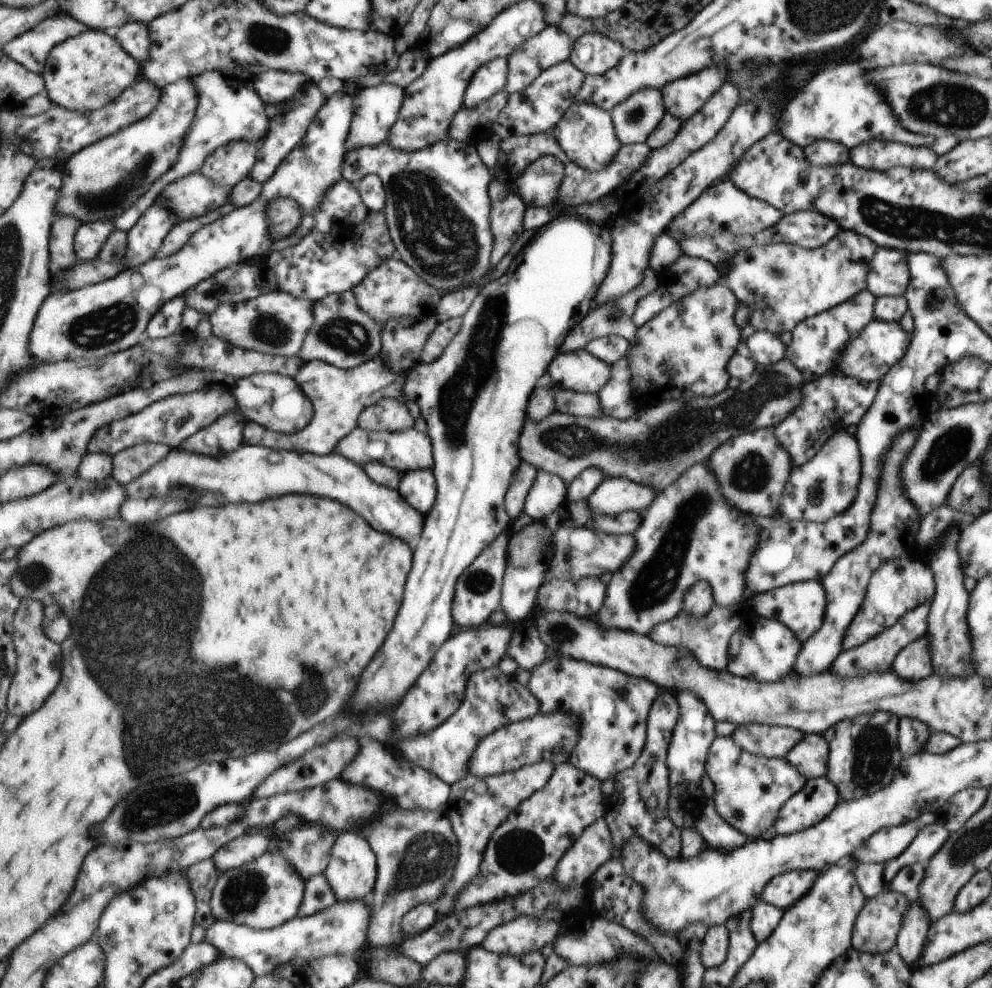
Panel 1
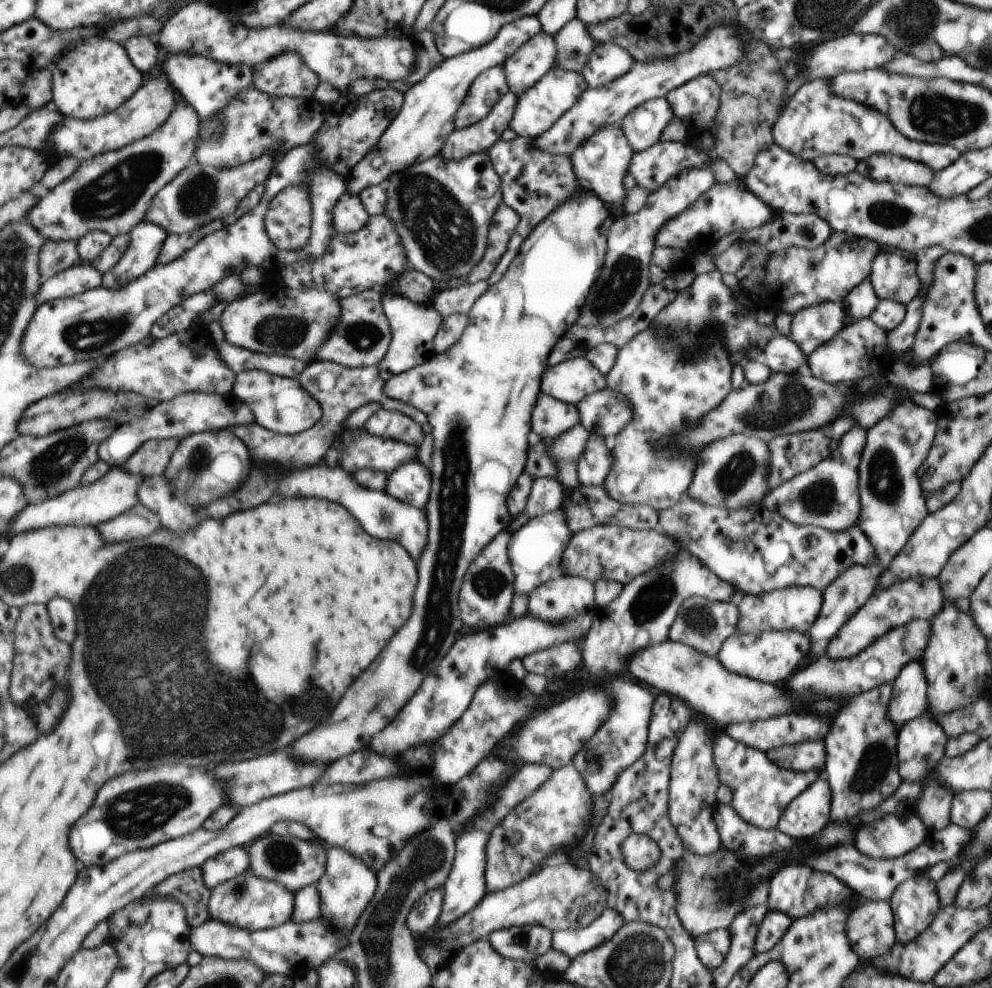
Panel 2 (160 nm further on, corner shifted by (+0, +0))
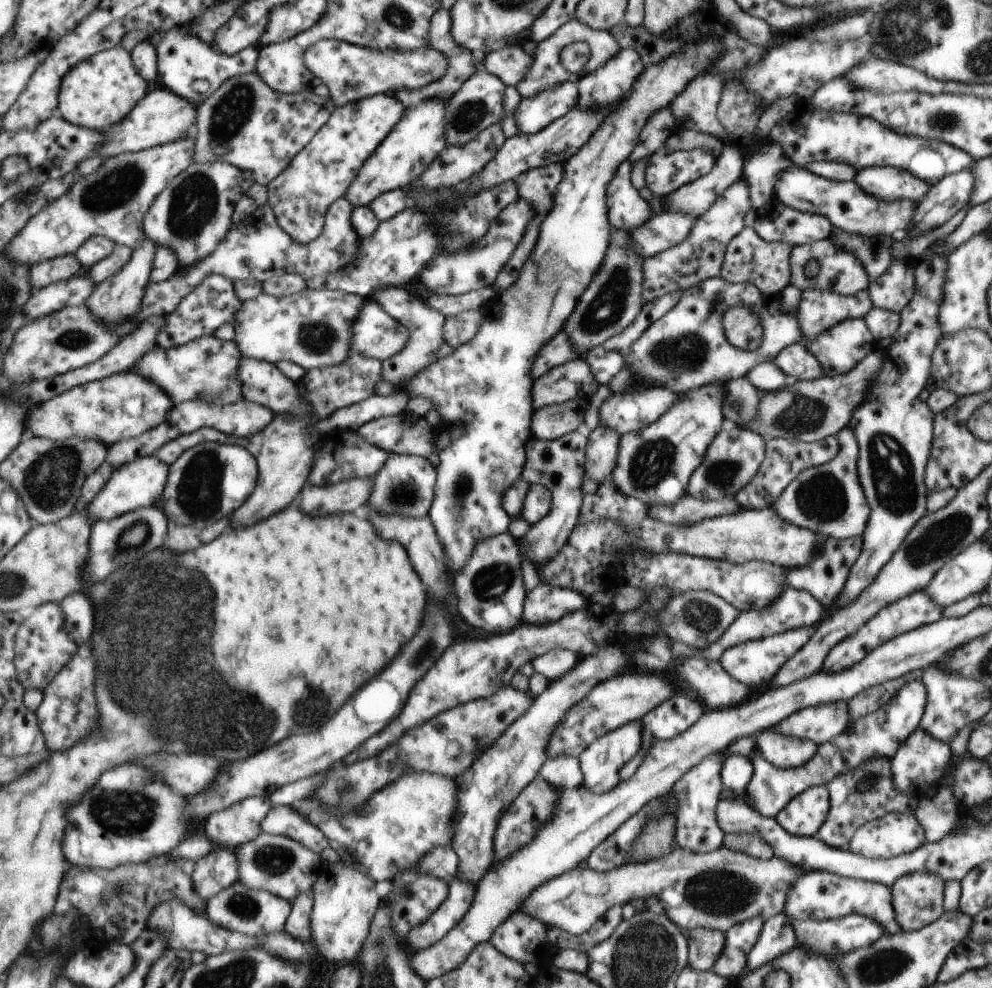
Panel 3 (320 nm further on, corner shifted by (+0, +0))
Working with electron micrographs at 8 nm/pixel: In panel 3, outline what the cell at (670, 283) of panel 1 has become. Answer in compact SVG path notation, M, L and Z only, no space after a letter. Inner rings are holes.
M718 276L707 278L683 291L679 302L631 344L623 355L625 366L631 368L631 376L641 380L643 386L667 388L675 395L703 387L703 384L726 384L742 379L755 364L773 361L783 348L802 342L802 330L795 313L782 312L779 304L779 294L761 295L751 283L730 283ZM737 302L755 312L761 324L761 344L755 350L739 350L723 336L721 316L727 306Z

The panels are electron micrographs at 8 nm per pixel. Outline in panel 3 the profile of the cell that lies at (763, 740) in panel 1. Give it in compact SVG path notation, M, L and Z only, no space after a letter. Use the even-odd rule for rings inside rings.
M846 702L819 704L799 710L773 726L775 732L795 739L806 739L815 745L831 742L849 727Z

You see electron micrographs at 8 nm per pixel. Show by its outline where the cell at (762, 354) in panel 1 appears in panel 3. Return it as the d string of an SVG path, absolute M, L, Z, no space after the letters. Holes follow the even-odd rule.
M800 342L783 348L775 356L773 364L790 380L816 380L825 376L825 370Z

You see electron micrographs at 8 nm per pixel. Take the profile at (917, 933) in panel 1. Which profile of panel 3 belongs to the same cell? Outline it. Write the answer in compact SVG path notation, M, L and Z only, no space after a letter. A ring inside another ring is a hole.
M915 872L895 880L890 890L890 905L903 932L913 932L934 923L942 916L943 880L937 874Z

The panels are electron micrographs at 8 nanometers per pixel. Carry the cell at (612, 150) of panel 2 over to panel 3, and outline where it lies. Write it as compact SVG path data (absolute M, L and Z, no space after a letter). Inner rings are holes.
M627 160L615 172L611 190L607 192L607 204L611 204L611 226L633 231L642 227L651 218L650 206L631 186L630 174L633 162Z

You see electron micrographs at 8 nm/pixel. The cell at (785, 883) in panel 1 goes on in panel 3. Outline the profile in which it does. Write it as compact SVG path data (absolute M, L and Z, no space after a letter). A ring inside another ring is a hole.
M806 871L794 884L787 888L786 905L783 914L795 920L839 919L846 915L860 915L873 918L886 930L886 935L901 931L895 921L893 906L890 905L890 890L879 882L863 882L849 877L837 876L824 871Z

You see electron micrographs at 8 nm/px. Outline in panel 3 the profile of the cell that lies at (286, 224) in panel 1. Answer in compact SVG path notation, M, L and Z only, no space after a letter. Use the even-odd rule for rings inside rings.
M377 94L370 99L347 104L346 107L336 106L331 119L315 134L311 143L295 156L287 170L268 186L268 204L271 204L274 210L278 225L291 236L292 240L297 244L307 244L313 242L317 236L321 236L329 208L337 200L346 197L351 184L354 184L355 176L359 175L367 160L375 155L375 152L382 147L383 140L390 136L403 116L406 116L406 110L406 106L394 94Z

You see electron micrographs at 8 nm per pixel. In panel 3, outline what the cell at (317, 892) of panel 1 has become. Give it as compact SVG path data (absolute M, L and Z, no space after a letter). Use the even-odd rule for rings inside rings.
M309 890L299 895L293 902L291 916L287 921L285 932L302 941L312 940L312 910L314 891Z

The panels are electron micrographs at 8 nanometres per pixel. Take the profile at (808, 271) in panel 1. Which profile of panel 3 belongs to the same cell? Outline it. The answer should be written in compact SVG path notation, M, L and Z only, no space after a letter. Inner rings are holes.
M824 239L819 240L818 243L811 243L809 245L792 246L790 256L788 259L790 284L799 288L799 292L806 291L807 288L813 290L825 290L827 292L835 292L835 294L851 295L855 292L860 292L868 288L867 274L859 259L854 254L839 248L833 241ZM815 260L819 264L819 272L813 278L805 278L803 275L803 266Z

